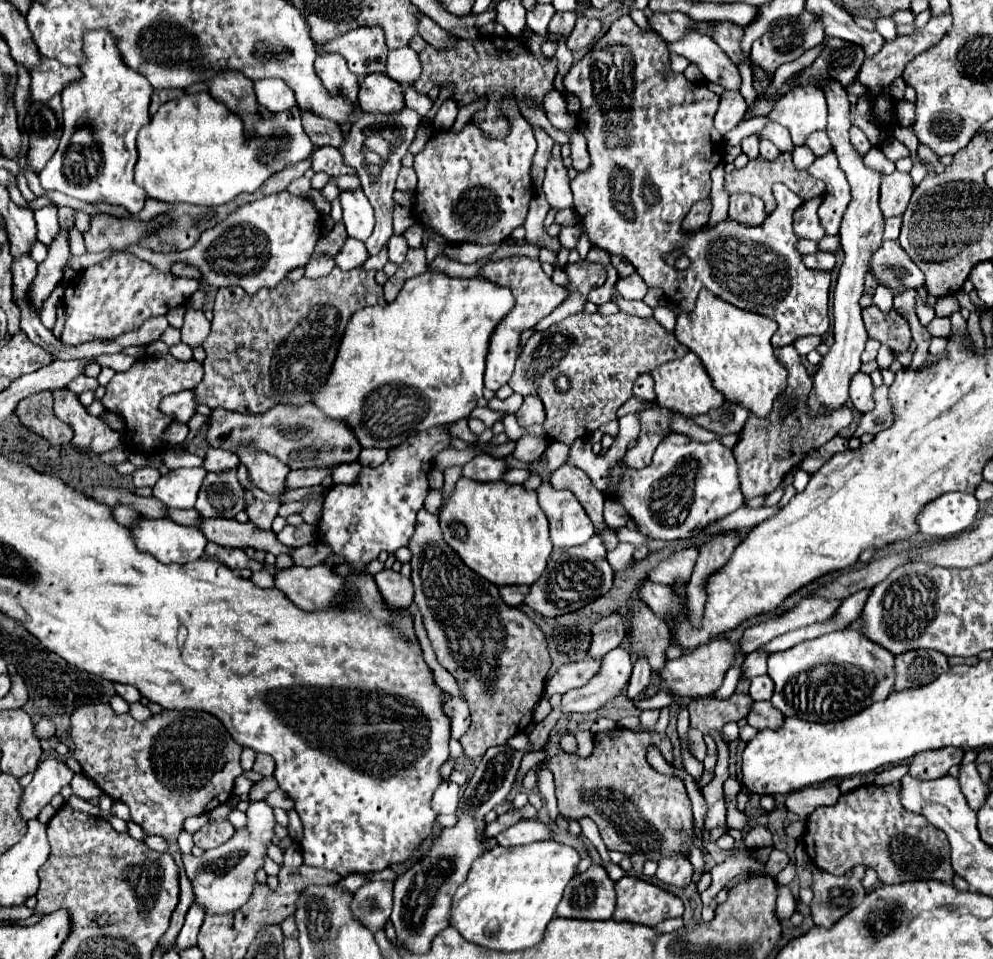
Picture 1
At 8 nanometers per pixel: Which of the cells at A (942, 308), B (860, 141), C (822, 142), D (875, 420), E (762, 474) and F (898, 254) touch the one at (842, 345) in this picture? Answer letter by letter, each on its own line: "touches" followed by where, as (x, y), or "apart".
A: apart
B: touches (851, 144)
C: touches (829, 139)
D: apart
E: touches (809, 398)
F: touches (873, 254)

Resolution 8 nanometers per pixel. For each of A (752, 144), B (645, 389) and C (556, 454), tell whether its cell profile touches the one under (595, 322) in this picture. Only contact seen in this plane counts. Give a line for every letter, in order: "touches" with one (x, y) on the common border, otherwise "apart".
A: apart
B: touches (636, 379)
C: touches (560, 441)

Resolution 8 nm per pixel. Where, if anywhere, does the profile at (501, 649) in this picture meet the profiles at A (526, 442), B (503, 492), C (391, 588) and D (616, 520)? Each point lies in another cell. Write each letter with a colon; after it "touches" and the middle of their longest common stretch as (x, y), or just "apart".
A: apart
B: touches (460, 557)
C: touches (413, 589)
D: apart

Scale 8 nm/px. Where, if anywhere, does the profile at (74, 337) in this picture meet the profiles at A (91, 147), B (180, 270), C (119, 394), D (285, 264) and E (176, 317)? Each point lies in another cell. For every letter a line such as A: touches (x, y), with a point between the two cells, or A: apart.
A: apart
B: touches (184, 277)
C: apart
D: touches (144, 260)
E: touches (174, 306)

